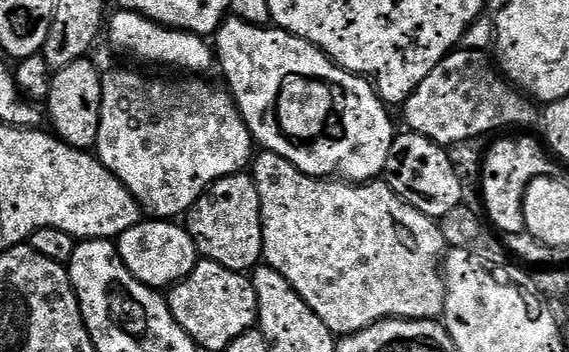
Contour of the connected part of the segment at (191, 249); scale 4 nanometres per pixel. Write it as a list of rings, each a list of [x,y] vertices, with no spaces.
[[[155,218],[151,222],[142,222],[125,232],[116,241],[117,251],[123,254],[125,265],[136,280],[149,288],[165,290],[187,279],[197,269],[199,253],[188,227],[181,225],[180,228],[177,225],[180,223],[170,222],[165,218]]]

